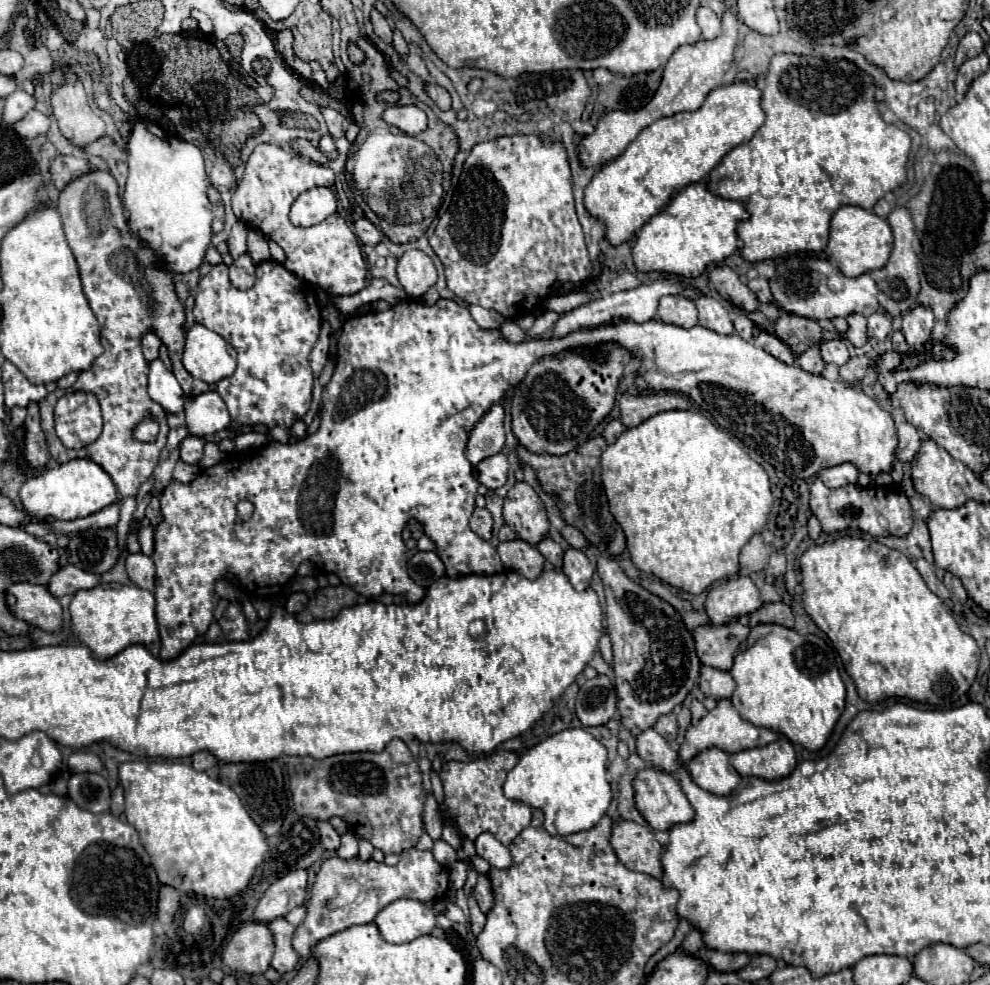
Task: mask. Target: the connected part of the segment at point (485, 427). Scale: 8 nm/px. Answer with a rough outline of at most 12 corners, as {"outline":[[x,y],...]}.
{"outline":[[504,407],[492,409],[470,433],[472,465],[504,447]]}

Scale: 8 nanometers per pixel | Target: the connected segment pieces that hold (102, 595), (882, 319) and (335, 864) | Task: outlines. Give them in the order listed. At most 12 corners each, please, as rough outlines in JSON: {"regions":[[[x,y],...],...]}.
{"regions":[[[98,585],[70,603],[72,633],[108,659],[128,645],[154,657],[154,595]],[[884,313],[868,317],[870,339],[884,341],[892,319]],[[432,851],[400,863],[330,857],[294,933],[302,959],[392,901],[440,899],[448,869]]]}

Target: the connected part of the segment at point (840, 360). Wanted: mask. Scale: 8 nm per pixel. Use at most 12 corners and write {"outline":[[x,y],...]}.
{"outline":[[822,341],[824,363],[844,365],[850,359],[844,341]]}

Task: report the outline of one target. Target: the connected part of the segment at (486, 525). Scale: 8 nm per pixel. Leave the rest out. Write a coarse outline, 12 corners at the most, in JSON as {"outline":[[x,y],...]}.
{"outline":[[476,509],[470,529],[484,541],[492,539],[492,515]]}

